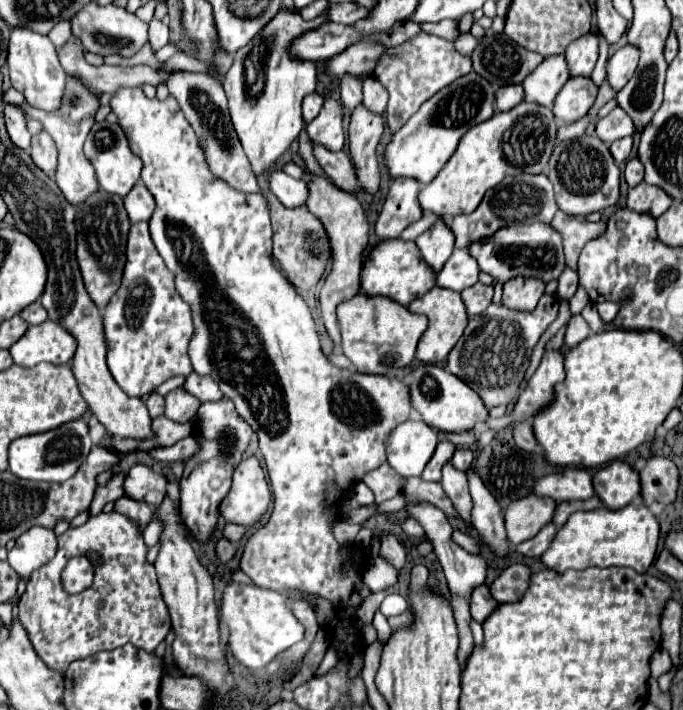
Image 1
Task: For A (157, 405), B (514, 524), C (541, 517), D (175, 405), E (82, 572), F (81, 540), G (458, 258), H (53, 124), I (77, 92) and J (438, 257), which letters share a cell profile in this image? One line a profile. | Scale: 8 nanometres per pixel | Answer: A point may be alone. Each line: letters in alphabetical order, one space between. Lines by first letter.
A
B C
D
E
F
G
H I
J

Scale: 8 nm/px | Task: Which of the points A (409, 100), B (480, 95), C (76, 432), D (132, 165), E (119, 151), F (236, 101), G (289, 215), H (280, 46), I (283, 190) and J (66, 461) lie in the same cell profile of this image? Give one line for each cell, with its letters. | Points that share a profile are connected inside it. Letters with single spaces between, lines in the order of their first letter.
A
B
C J
D E
F H
G
I

